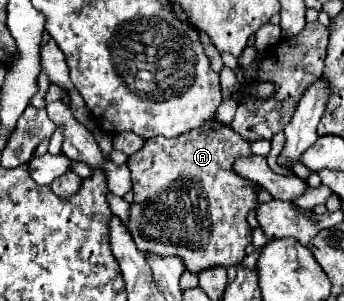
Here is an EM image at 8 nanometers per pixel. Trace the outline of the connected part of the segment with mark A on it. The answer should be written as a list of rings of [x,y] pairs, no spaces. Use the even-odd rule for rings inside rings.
[[[208,121],[200,129],[182,133],[176,139],[154,137],[144,147],[128,157],[128,169],[132,171],[134,203],[130,211],[130,233],[134,243],[144,253],[178,255],[184,259],[188,271],[200,273],[208,267],[232,267],[244,259],[244,249],[250,245],[250,229],[246,215],[258,207],[256,183],[240,177],[234,171],[234,161],[240,157],[252,157],[250,143],[236,135],[232,127],[220,121]]]

